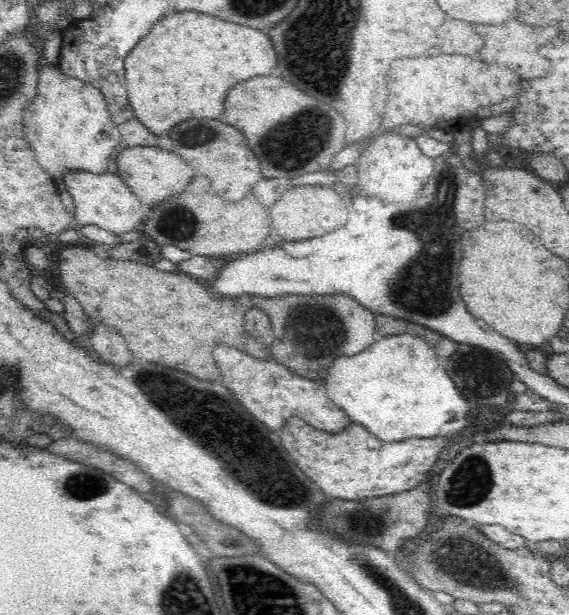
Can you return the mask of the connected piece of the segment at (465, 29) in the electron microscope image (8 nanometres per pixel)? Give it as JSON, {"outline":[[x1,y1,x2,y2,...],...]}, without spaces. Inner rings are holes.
{"outline":[[456,19,440,25,436,35,438,35,438,41,440,41,438,45,444,53,474,55,484,45,482,37,474,31,474,27,470,23,456,21]]}

